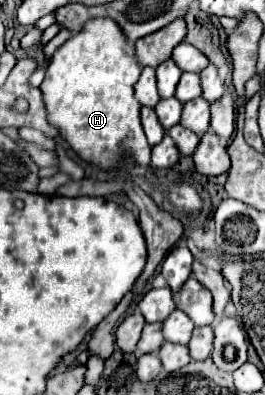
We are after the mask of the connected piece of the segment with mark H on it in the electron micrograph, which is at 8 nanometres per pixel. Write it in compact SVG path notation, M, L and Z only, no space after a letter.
M95 17L85 21L79 33L73 33L51 57L51 63L45 71L45 79L41 83L41 91L45 97L45 107L49 107L49 119L57 129L61 129L61 137L73 147L73 151L103 169L115 167L123 153L133 151L137 165L149 167L151 163L151 147L145 139L141 127L141 103L135 99L133 85L139 81L141 67L135 57L135 45L125 37L123 29L111 17Z

